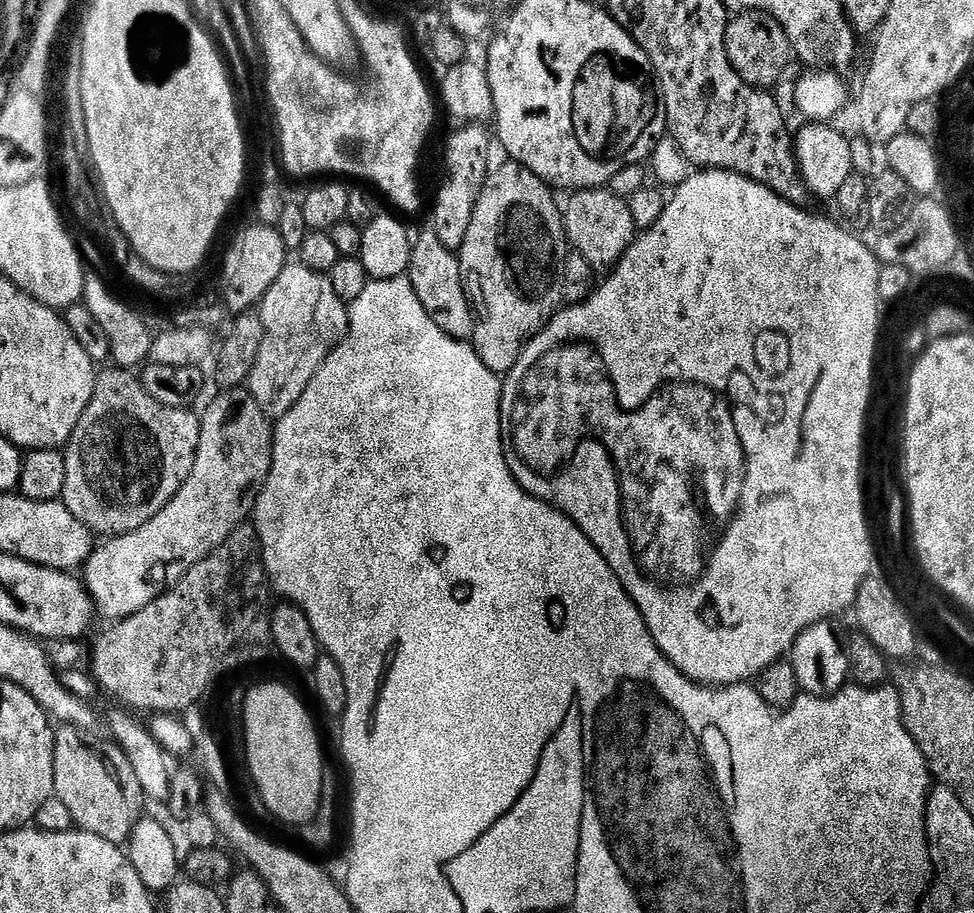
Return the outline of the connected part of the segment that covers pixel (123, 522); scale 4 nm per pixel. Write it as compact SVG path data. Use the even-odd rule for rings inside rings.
M111 367L97 375L94 398L63 453L66 478L62 501L91 533L100 538L130 534L146 526L154 514L161 512L190 478L200 442L201 417L195 416L195 411L171 408L158 402L144 388L143 379L135 371Z

